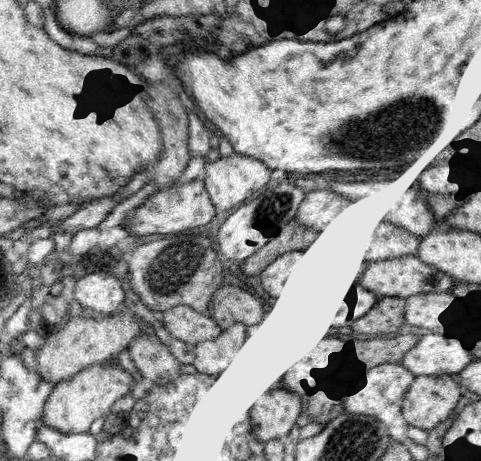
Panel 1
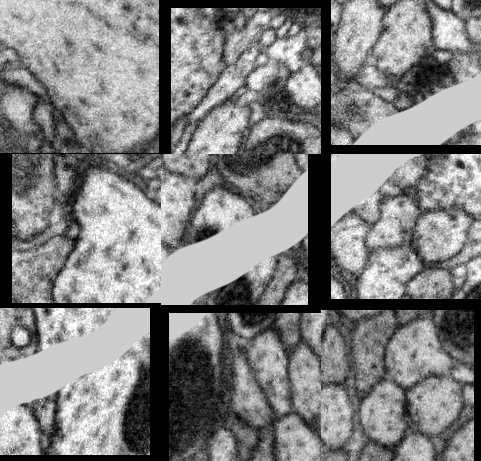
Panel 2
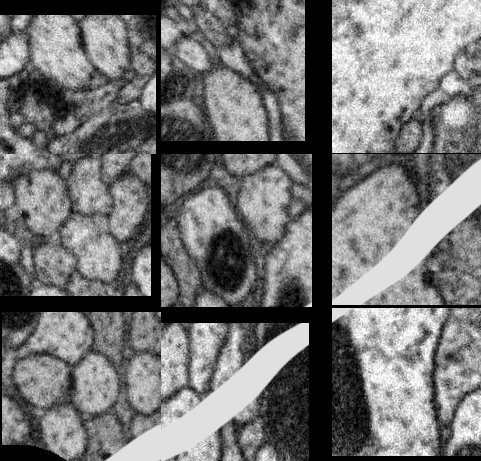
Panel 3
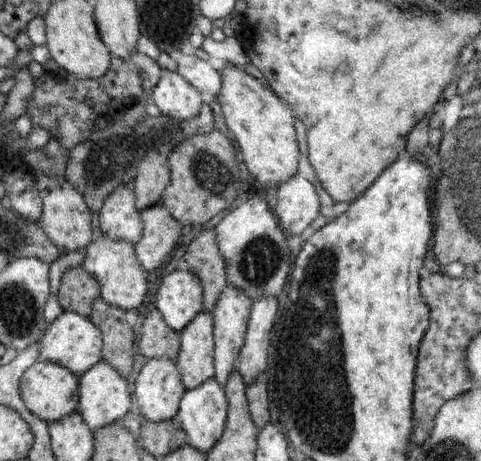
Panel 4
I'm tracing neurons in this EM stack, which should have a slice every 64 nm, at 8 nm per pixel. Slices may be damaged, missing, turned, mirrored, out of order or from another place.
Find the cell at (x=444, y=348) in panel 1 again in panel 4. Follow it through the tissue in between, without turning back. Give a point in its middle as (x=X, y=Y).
(x=105, y=397)

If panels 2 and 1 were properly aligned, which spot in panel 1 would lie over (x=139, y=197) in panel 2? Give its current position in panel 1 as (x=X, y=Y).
(x=218, y=123)

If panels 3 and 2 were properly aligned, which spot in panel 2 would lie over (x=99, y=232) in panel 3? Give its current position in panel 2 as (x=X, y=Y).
(x=382, y=260)

